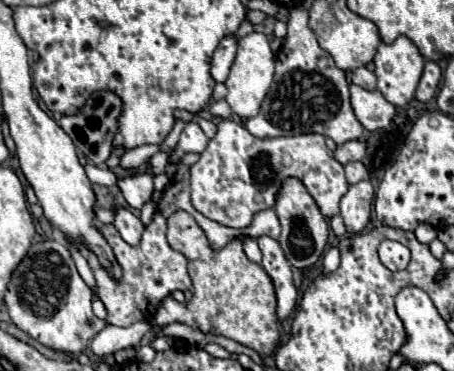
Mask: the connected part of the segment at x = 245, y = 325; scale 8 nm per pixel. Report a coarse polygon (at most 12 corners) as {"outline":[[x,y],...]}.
{"outline":[[187,211],[167,241],[189,261],[193,299],[163,299],[157,327],[185,323],[271,355],[267,271],[233,239],[213,249]]}

